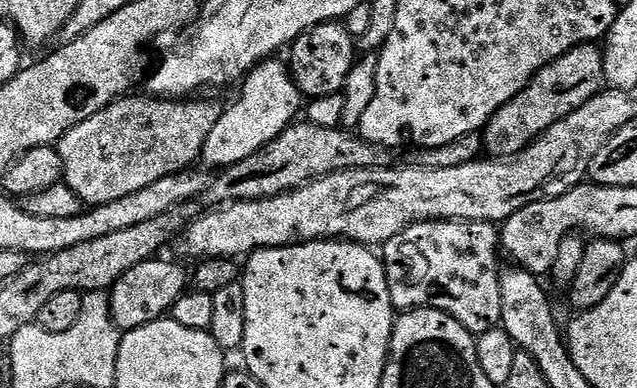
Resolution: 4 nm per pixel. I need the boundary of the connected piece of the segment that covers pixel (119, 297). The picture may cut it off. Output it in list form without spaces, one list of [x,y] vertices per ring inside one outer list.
[[[152,259],[125,271],[121,279],[111,286],[112,322],[120,331],[145,327],[149,323],[166,318],[171,309],[189,289],[189,273],[171,261]]]

